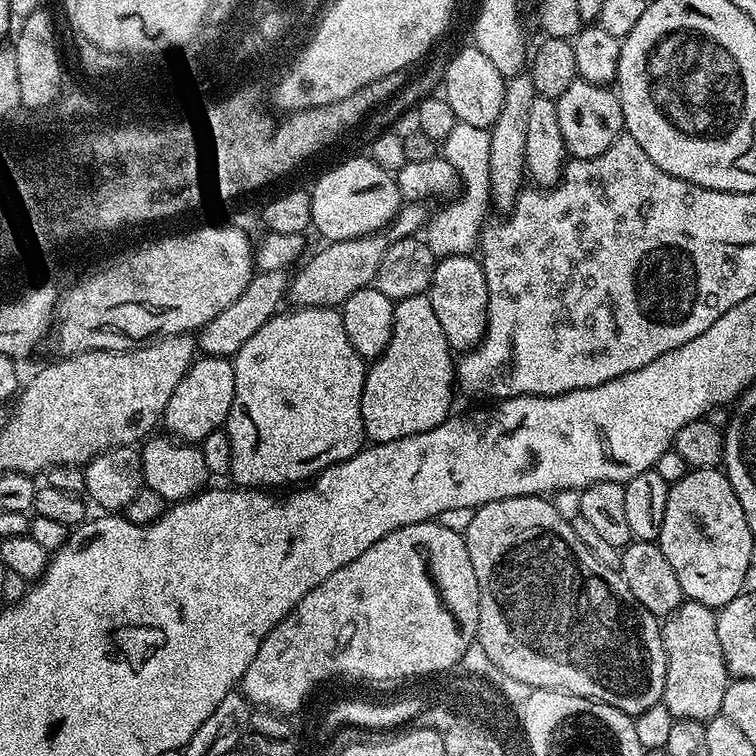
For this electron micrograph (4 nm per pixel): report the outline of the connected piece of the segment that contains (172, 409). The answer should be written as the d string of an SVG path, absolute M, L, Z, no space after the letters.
M205 356L193 359L192 367L174 386L174 394L170 394L170 402L166 402L166 410L162 424L175 439L181 442L198 442L206 438L214 430L224 428L228 423L230 406L234 402L234 370L232 360L222 356Z

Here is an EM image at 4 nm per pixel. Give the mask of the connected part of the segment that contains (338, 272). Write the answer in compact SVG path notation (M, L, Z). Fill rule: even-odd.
M420 202L405 203L386 231L325 243L321 252L314 253L312 257L309 255L303 261L304 268L295 269L296 277L291 277L288 286L288 296L293 300L291 303L301 308L336 308L343 306L354 290L375 285L378 266L382 266L382 254L386 254L390 241L417 235L428 223L430 212L423 206Z

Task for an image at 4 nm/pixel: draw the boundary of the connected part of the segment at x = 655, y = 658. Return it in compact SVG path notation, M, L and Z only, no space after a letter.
M519 496L481 504L473 511L470 526L462 535L470 566L474 566L474 578L478 578L480 605L476 640L482 646L482 650L486 650L487 656L502 670L502 674L528 684L533 690L549 688L555 692L569 692L587 700L609 704L633 718L648 710L650 706L663 701L666 686L666 650L661 621L650 610L646 610L646 606L642 606L642 602L638 602L634 594L630 594L630 586L626 586L617 569L607 568L602 562L598 562L598 558L594 558L594 554L590 554L582 538L574 534L570 521L562 518L558 510L554 510L551 499L543 496Z

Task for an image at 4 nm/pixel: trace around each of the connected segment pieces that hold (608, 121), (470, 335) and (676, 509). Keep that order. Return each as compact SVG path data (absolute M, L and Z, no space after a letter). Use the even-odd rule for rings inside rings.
M577 78L566 92L555 99L558 110L558 127L562 130L562 142L566 146L569 157L574 160L598 158L598 154L606 154L616 137L624 132L624 115L620 105L619 95L611 87L603 84L591 84Z
M475 255L441 256L434 266L434 278L430 278L427 290L430 306L434 306L434 315L442 325L442 334L446 334L446 342L453 353L463 354L477 347L486 334L488 325L488 291L486 290L486 274L484 265Z
M720 468L691 469L679 482L669 487L666 518L662 518L658 543L662 554L666 554L666 562L674 566L674 574L678 574L678 586L682 586L687 599L697 600L707 608L719 610L745 591L744 579L747 578L748 567L752 564L752 540L754 534L746 522L742 502L738 502L734 486L730 486L727 475Z

